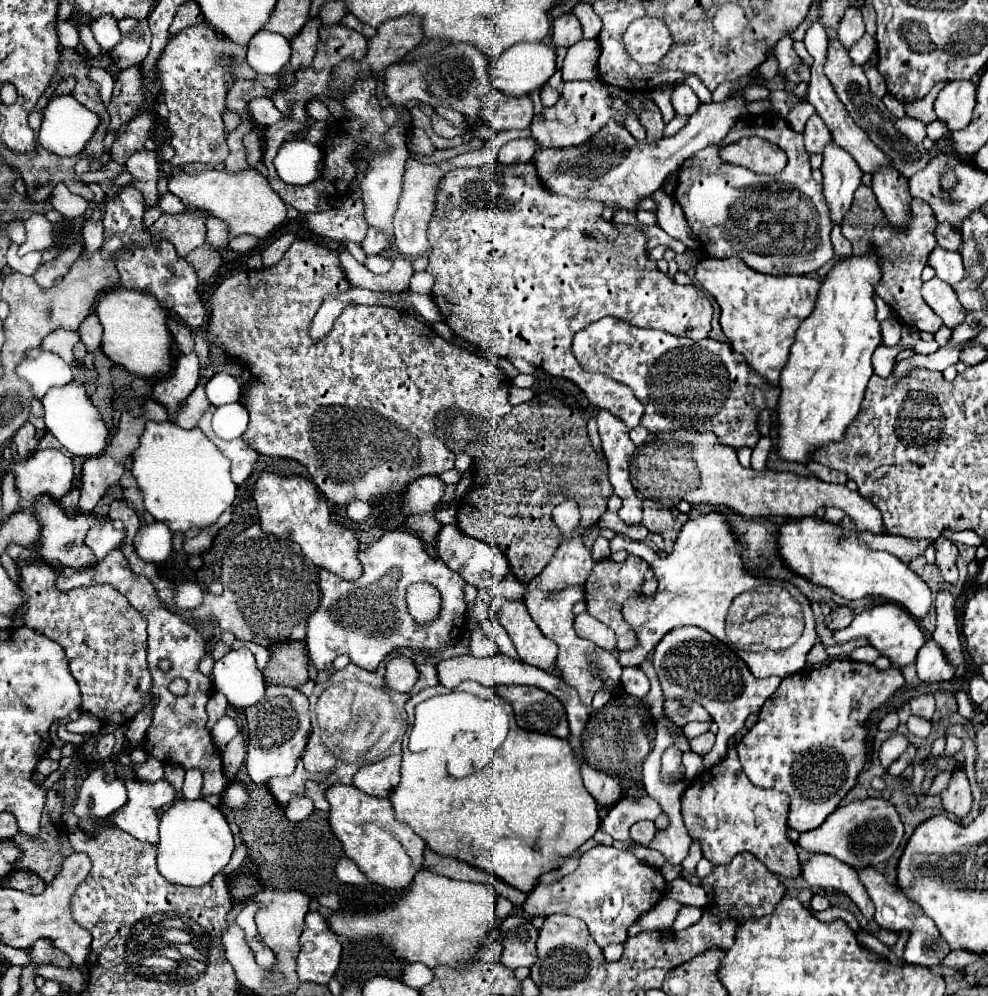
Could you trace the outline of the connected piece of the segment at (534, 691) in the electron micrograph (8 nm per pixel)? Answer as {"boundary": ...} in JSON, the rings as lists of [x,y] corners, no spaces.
{"boundary":[[[498,685],[496,693],[514,705],[518,727],[562,739],[568,737],[566,711],[552,693],[526,685]]]}

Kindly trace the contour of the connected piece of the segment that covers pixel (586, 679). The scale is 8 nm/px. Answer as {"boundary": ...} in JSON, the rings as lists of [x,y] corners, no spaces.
{"boundary":[[[570,587],[558,593],[546,593],[546,591],[530,591],[524,597],[524,603],[528,607],[528,613],[532,615],[534,623],[538,625],[538,629],[542,631],[544,637],[552,639],[558,645],[558,655],[554,661],[554,673],[556,677],[560,677],[562,681],[566,681],[568,685],[572,685],[578,695],[580,701],[588,707],[596,695],[596,691],[606,689],[612,693],[612,697],[618,697],[618,687],[620,687],[620,673],[622,667],[616,661],[614,655],[604,653],[602,649],[598,649],[592,641],[586,641],[582,637],[578,637],[574,633],[574,613],[572,613],[572,605],[576,601],[580,601],[584,597],[584,587]]]}

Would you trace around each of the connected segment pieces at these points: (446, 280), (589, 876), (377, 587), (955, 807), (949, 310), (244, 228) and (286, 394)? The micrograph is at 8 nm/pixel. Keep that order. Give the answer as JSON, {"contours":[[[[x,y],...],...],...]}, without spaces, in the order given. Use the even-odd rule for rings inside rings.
{"contours":[[[[530,163],[454,169],[440,183],[436,197],[436,211],[428,227],[432,253],[426,271],[436,277],[432,299],[444,323],[458,337],[506,359],[522,357],[554,377],[576,383],[592,407],[610,411],[632,429],[644,415],[644,403],[636,399],[628,385],[602,373],[584,371],[574,361],[574,335],[592,321],[610,315],[636,327],[662,329],[676,337],[698,341],[710,333],[712,305],[700,289],[676,285],[660,273],[656,263],[646,255],[644,235],[634,227],[618,227],[604,221],[600,217],[602,209],[594,201],[574,201],[542,189]]],[[[596,845],[580,857],[580,865],[574,873],[550,885],[538,885],[528,895],[522,909],[530,917],[550,917],[554,913],[580,917],[588,925],[594,941],[600,947],[606,947],[608,943],[626,941],[628,927],[666,895],[664,885],[666,881],[660,871],[644,865],[630,851]]],[[[388,531],[376,543],[366,549],[358,551],[358,561],[362,563],[362,575],[356,581],[346,581],[334,575],[328,569],[320,569],[320,605],[308,617],[308,633],[306,633],[306,649],[312,665],[318,671],[332,671],[332,661],[346,653],[350,661],[366,671],[376,671],[378,663],[390,653],[402,647],[420,647],[420,649],[442,649],[454,637],[460,637],[466,631],[466,601],[464,601],[464,581],[458,573],[446,569],[438,557],[430,557],[423,550],[423,543],[408,531]],[[412,583],[430,583],[440,591],[442,597],[442,611],[438,619],[424,623],[424,625],[410,625],[410,613],[406,607],[406,587]]],[[[964,769],[954,771],[948,787],[940,793],[940,797],[942,797],[942,807],[948,813],[954,813],[960,819],[968,815],[972,805],[972,791],[970,791],[970,783],[966,779]]],[[[934,277],[922,285],[922,297],[932,307],[932,311],[944,321],[944,325],[948,329],[956,329],[964,321],[966,313],[962,309],[962,303],[958,301],[954,289],[950,285],[946,285],[944,281],[938,281],[938,277]]],[[[222,169],[202,171],[198,175],[174,173],[168,179],[168,191],[174,193],[188,209],[202,209],[210,217],[224,221],[228,225],[228,239],[244,233],[262,239],[286,219],[286,207],[282,199],[256,169],[240,171],[236,175],[230,175]]],[[[304,239],[294,241],[278,265],[274,265],[270,269],[260,269],[260,271],[234,273],[232,277],[224,279],[218,285],[218,289],[212,291],[212,295],[208,299],[208,307],[210,307],[208,335],[212,339],[210,351],[212,351],[214,359],[220,359],[224,355],[240,355],[252,371],[252,381],[246,385],[246,395],[242,401],[242,405],[248,409],[248,415],[250,415],[250,423],[248,423],[248,429],[242,435],[242,439],[252,449],[256,449],[262,455],[288,457],[288,459],[302,463],[310,471],[314,485],[326,495],[326,499],[330,499],[332,503],[336,503],[340,507],[346,507],[350,501],[356,501],[356,499],[360,499],[368,505],[376,505],[384,497],[404,491],[404,487],[408,487],[418,477],[440,475],[442,471],[454,469],[454,459],[456,459],[454,453],[450,453],[446,449],[444,441],[436,435],[434,419],[438,417],[438,411],[460,409],[462,413],[476,413],[478,417],[486,417],[486,419],[506,415],[512,411],[512,405],[508,403],[510,379],[488,357],[480,357],[480,355],[476,355],[464,347],[458,347],[458,345],[438,337],[430,327],[426,327],[414,315],[408,315],[408,313],[402,313],[402,311],[390,309],[390,307],[348,305],[332,325],[332,341],[312,341],[310,339],[310,323],[312,323],[318,307],[322,305],[322,299],[326,295],[332,295],[332,293],[342,293],[342,287],[348,289],[350,285],[346,283],[346,277],[342,277],[342,269],[338,265],[338,253],[336,251],[330,251],[328,247],[322,247],[322,245],[316,245],[312,241],[304,241]]]]}

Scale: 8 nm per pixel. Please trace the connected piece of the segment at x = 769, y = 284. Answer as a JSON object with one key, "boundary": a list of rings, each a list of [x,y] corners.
{"boundary":[[[740,257],[704,259],[696,265],[696,279],[720,305],[720,327],[722,327],[722,333],[730,339],[732,349],[744,355],[748,365],[754,371],[762,373],[764,377],[768,377],[772,385],[776,385],[780,371],[788,361],[788,351],[792,347],[798,325],[816,307],[821,282],[806,275],[764,275],[764,273],[750,269]]]}

